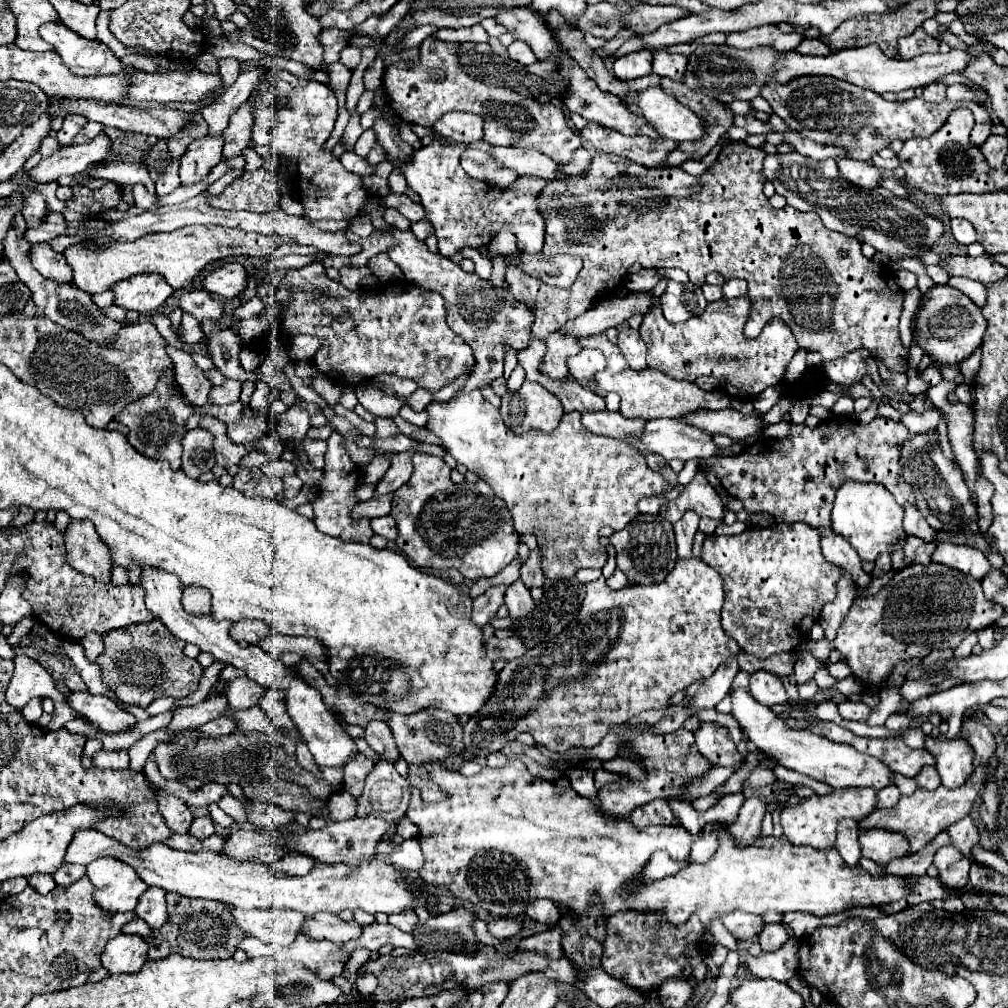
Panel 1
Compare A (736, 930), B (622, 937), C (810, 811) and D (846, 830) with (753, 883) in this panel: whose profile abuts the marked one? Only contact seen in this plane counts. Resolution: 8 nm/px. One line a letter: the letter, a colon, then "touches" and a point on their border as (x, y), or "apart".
A: touches (729, 913)
B: touches (659, 916)
C: touches (806, 845)
D: touches (845, 860)

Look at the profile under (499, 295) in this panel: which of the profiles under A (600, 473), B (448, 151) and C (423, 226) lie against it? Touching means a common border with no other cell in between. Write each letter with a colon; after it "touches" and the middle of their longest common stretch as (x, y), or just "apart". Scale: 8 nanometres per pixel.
A: touches (471, 390)
B: touches (444, 256)
C: touches (416, 236)

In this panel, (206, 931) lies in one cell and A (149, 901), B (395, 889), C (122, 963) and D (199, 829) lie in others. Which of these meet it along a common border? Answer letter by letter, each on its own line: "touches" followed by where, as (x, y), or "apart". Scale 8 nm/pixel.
A: touches (168, 913)
B: touches (196, 897)
C: touches (147, 947)
D: apart

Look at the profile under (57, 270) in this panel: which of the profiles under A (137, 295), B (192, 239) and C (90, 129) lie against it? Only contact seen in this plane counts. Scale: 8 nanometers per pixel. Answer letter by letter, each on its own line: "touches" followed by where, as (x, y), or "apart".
A: apart
B: touches (69, 265)
C: apart

